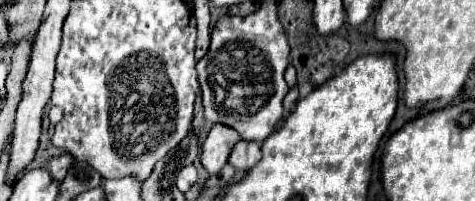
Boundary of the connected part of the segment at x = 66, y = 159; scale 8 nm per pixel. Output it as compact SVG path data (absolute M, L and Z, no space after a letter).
M62 153L62 155L54 157L54 159L50 159L48 171L54 175L54 179L62 181L66 177L66 171L74 165L74 161L76 161L76 157L72 153Z

